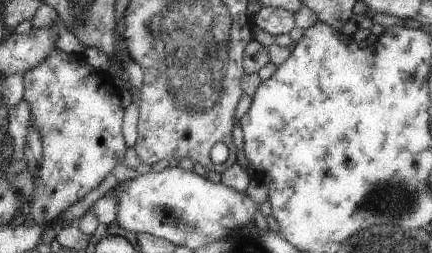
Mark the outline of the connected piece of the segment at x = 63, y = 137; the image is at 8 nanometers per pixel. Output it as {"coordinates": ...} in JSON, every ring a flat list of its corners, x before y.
{"coordinates":[[57,50,47,61,24,75,25,99,32,104,35,127,43,135,45,155,39,169,39,177,34,179,33,199,28,204,25,225,51,225,62,212,82,200,123,162,127,145,123,137,124,111,120,89,113,84,110,71,91,67,84,54,66,53]]}

